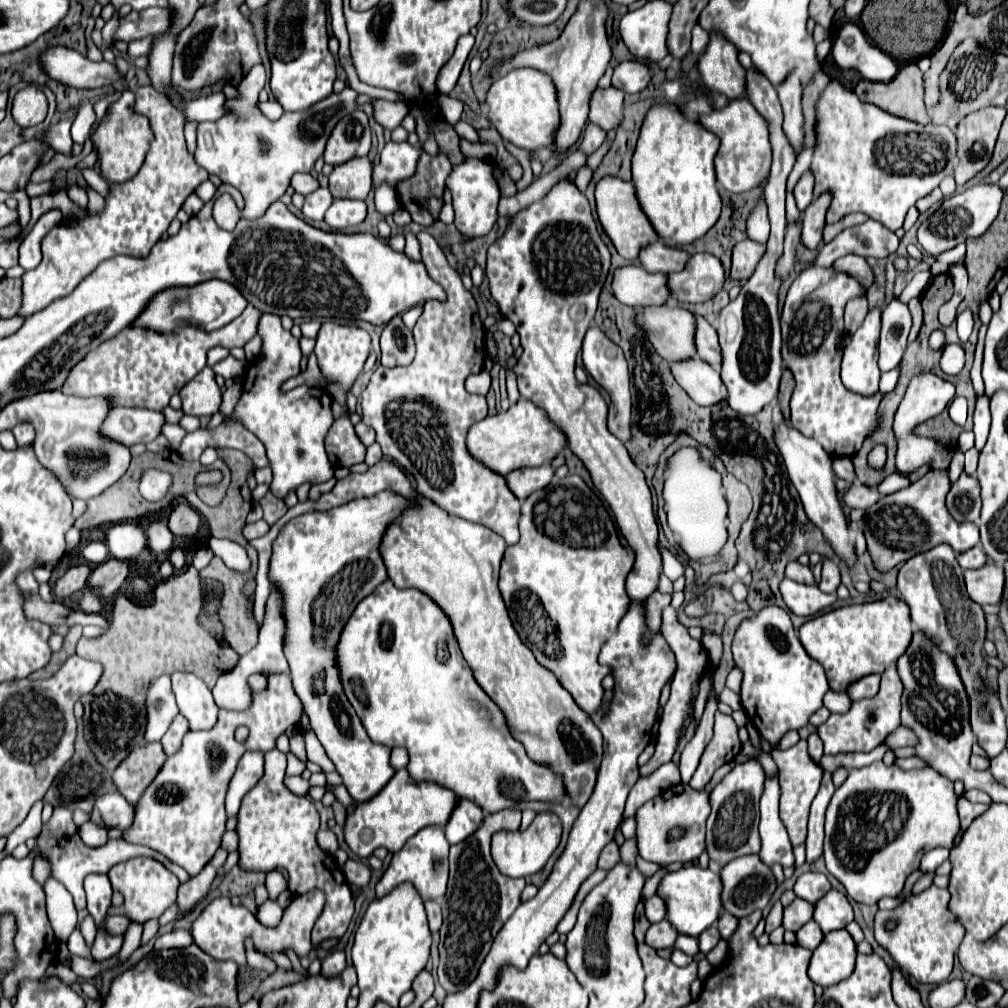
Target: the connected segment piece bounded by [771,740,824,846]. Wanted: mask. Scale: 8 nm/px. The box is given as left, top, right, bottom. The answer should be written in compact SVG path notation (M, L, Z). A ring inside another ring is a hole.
M800 740L796 746L787 750L772 750L771 756L778 767L779 784L781 788L780 796L780 818L790 834L792 846L800 846L806 842L806 824L808 824L808 814L810 814L810 804L812 798L816 796L816 790L820 788L822 782L822 768L810 758L806 750L806 740Z

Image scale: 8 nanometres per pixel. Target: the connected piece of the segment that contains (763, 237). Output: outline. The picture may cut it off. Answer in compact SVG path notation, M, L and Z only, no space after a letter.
M762 200L748 218L748 238L756 240L756 242L766 242L768 234L770 234L770 224L768 224L768 216L766 216L766 204Z

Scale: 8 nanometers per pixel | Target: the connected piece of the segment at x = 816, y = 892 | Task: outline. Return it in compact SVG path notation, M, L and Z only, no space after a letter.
M806 872L794 884L794 892L798 894L798 898L808 900L812 904L816 904L824 894L828 894L828 890L832 890L832 886L828 878L820 872Z

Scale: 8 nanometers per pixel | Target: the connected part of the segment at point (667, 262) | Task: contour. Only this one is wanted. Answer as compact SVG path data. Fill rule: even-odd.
M654 242L640 252L640 262L642 262L644 270L664 272L664 274L684 270L684 266L688 264L688 258L690 258L690 254L686 250L668 246L664 242Z

